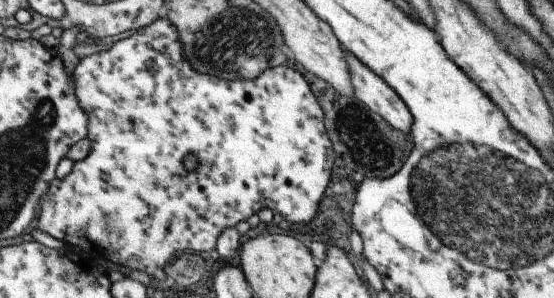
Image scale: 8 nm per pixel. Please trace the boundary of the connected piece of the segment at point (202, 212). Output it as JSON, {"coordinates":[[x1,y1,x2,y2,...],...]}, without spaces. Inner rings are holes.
{"coordinates":[[159,17,146,27,136,30,127,39,113,43,107,51,79,59,78,64,70,72,76,99,87,117,87,138,91,141,91,148,84,159,74,162,66,177,54,178,45,195,39,199,40,211,36,227,54,239,63,244,78,245,83,250,96,251,120,267,144,271,151,278,155,278,155,281,166,282,167,266,175,258,184,253,198,255,212,251,215,249,217,237,225,227,232,227,238,221,248,219,264,207,274,213,280,213,283,219,292,223,306,223,317,214,320,200,330,179,334,150,326,135,322,108,299,72,282,65,268,67,255,78,243,80,227,80,210,74,201,74,186,61,177,29,166,17],[148,63,153,63,156,67,153,75,148,71],[188,153,195,155,198,160,197,168,193,172,187,172,182,165,182,158]]}

